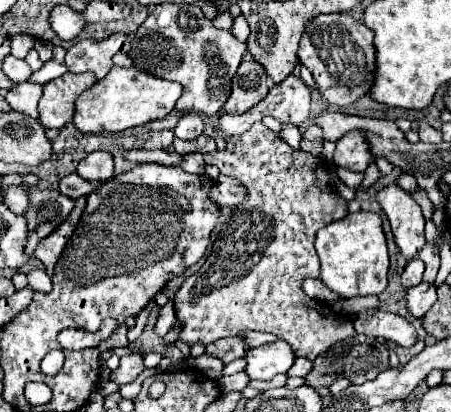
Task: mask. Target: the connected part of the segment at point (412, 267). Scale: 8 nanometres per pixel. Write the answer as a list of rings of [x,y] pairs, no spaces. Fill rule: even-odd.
[[[417,257],[407,263],[407,267],[405,267],[403,275],[401,275],[405,289],[409,289],[409,287],[421,283],[421,279],[423,279],[423,267],[425,267],[425,265],[423,265],[421,259],[417,259]]]

